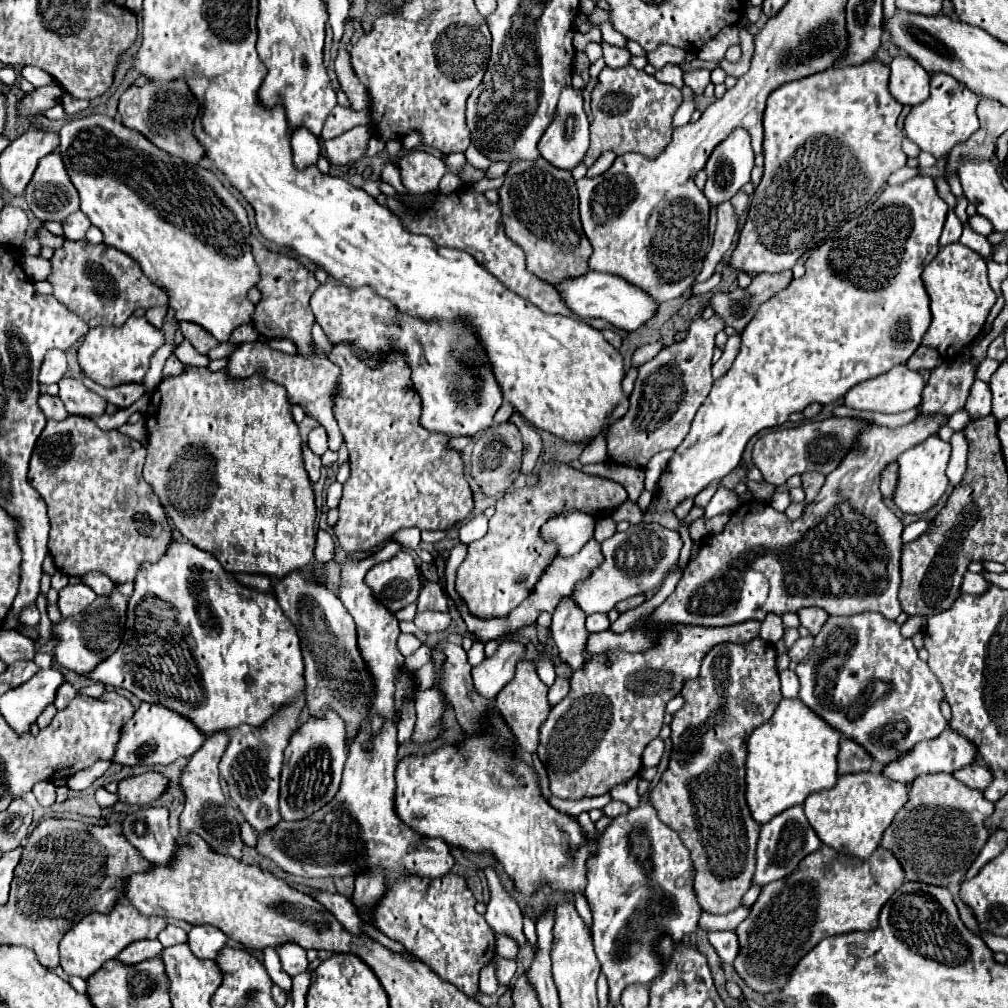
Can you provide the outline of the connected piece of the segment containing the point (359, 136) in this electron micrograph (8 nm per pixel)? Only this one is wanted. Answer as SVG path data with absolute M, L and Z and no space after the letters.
M355 126L337 138L325 140L323 146L331 164L355 164L365 158L369 138L367 126Z

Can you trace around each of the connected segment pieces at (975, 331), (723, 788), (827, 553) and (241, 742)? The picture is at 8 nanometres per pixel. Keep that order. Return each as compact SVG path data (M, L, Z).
M959 242L947 244L925 266L923 282L931 298L931 326L923 338L923 346L935 348L945 362L953 362L961 350L981 334L997 300L997 294L987 280L985 260Z
M761 638L747 642L747 646L715 646L715 650L705 656L699 678L685 682L681 696L685 698L685 706L671 722L671 762L651 792L649 802L691 852L695 864L695 892L701 908L709 914L727 914L739 906L743 894L751 886L751 874L755 872L755 846L761 826L751 818L745 804L745 742L757 726L773 716L781 700L773 646L769 650L769 644Z
M917 414L915 420L911 420L905 426L899 428L883 428L883 426L865 426L859 432L859 438L855 438L855 448L845 454L845 458L839 462L839 466L827 474L827 480L823 488L819 490L817 498L805 506L803 516L795 522L789 522L789 518L777 510L773 510L767 502L749 500L743 502L739 508L731 514L731 520L719 534L707 534L701 540L701 548L695 560L689 562L689 566L683 572L683 580L679 580L673 594L653 612L651 626L645 626L643 630L625 634L613 634L609 630L591 634L587 640L587 654L607 652L607 650L649 650L655 646L655 638L659 636L661 626L667 624L695 624L695 626L731 626L741 624L747 620L759 620L763 622L767 614L785 614L785 612L797 612L805 606L821 606L827 614L835 616L847 616L847 614L859 614L865 610L873 610L883 614L887 620L895 620L901 614L897 590L899 590L899 558L901 558L901 532L903 524L901 520L883 504L879 494L879 470L883 470L885 464L895 462L895 458L929 438L931 434L937 434L937 430L947 422L943 414Z
M303 696L291 704L281 708L265 726L255 730L253 726L239 726L231 732L229 736L229 746L219 762L219 772L227 780L229 786L229 796L245 816L245 820L261 830L275 826L281 820L279 814L279 772L283 764L283 750L297 728L299 712L305 706Z

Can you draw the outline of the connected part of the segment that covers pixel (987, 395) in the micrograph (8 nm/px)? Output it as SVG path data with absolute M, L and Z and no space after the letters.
M979 380L973 382L971 394L963 408L969 412L971 420L979 420L991 414L991 390L987 390L985 382L979 382Z

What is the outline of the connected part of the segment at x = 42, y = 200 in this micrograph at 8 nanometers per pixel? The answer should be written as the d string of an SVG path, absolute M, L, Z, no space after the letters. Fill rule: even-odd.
M51 152L39 160L31 182L27 184L25 202L41 222L63 222L63 218L79 210L79 194L67 178L59 152Z

